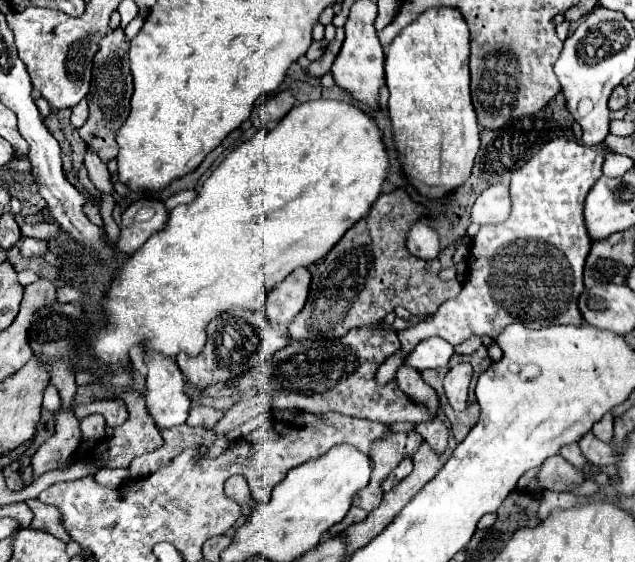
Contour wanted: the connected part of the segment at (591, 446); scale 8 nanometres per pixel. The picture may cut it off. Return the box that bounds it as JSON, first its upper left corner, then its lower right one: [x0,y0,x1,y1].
[578,432,616,466]

